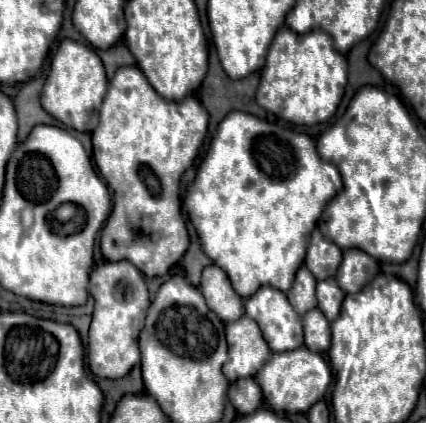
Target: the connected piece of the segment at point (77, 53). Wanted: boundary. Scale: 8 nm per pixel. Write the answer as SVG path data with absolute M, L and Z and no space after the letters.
M64 39L56 55L52 57L50 73L40 93L40 103L46 113L62 121L66 127L76 129L80 133L84 131L92 133L94 127L98 125L98 111L106 95L106 87L108 87L108 79L106 79L102 61L94 53L94 49L78 41L72 41L72 39Z

